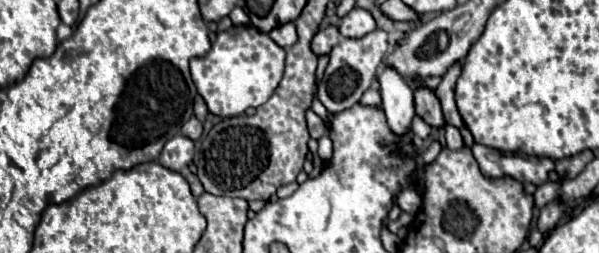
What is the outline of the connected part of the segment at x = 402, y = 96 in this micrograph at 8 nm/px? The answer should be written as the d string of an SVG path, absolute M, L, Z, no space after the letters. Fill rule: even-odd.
M388 66L382 68L378 82L388 126L394 134L404 136L406 132L410 132L412 118L416 116L412 88L406 84L404 78L398 78L398 74L394 74L394 70L390 70Z

